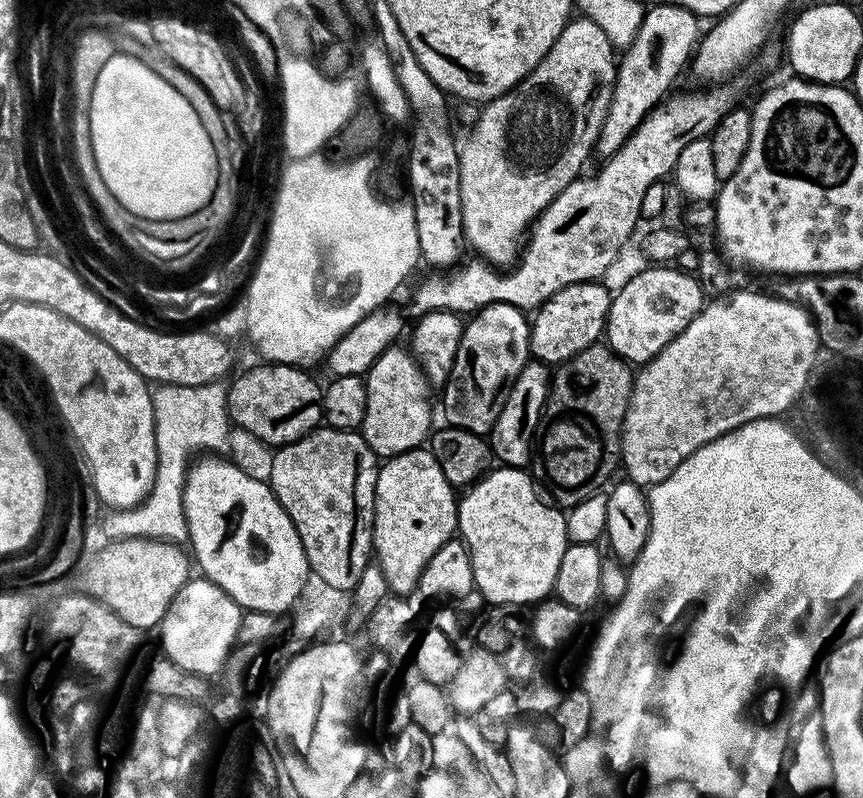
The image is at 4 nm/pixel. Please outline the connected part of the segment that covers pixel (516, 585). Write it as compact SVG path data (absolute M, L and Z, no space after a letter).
M496 466L459 497L458 536L470 554L475 591L481 592L489 605L535 606L553 595L558 566L570 543L568 517L543 495L540 497L535 487L524 468Z

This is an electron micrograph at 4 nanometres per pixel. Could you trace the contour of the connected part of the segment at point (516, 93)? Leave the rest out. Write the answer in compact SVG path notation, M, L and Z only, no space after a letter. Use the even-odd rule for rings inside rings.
M587 18L569 19L568 25L562 30L562 34L558 34L558 38L554 42L554 46L546 54L546 58L542 58L542 62L538 62L536 67L526 79L515 84L506 94L502 94L498 98L487 101L483 105L484 108L480 112L480 117L476 120L476 125L472 128L472 133L468 136L468 141L463 141L460 148L460 173L462 174L462 218L464 237L467 245L472 246L475 252L482 260L493 266L511 265L519 255L522 246L522 237L529 229L529 226L546 210L546 206L550 206L550 202L554 202L554 198L566 190L566 186L570 186L570 182L574 182L585 171L584 163L588 160L588 155L593 155L596 140L600 137L602 130L602 122L608 113L608 107L612 101L612 91L616 85L616 70L618 67L618 56L614 51L610 39L607 38L601 26L596 25L592 20Z

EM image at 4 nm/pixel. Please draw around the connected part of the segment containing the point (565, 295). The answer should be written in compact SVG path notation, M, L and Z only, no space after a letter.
M595 280L571 284L558 290L558 294L535 309L531 317L528 334L531 355L541 364L559 366L597 343L605 335L612 298L613 293L608 292L604 282Z

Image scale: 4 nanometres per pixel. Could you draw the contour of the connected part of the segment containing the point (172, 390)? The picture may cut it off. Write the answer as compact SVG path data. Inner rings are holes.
M225 381L206 383L202 386L159 385L152 393L152 409L155 420L155 478L143 503L133 508L110 510L100 520L102 530L109 541L127 540L130 537L167 540L182 544L187 541L188 527L182 506L188 456L202 450L212 454L229 451L228 436L232 423L228 416L228 390Z

